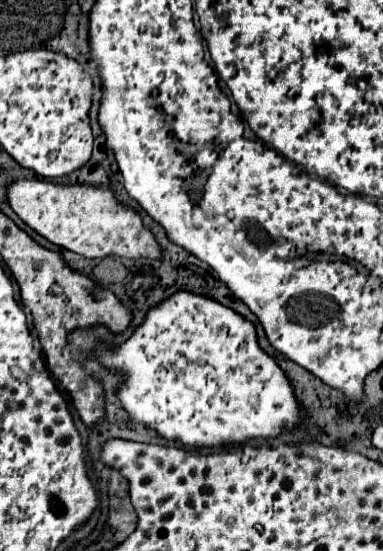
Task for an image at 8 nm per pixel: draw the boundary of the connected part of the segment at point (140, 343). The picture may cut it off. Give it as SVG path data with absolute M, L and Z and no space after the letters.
M191 292L173 294L169 300L149 310L145 322L125 344L119 348L99 344L95 358L107 368L127 374L117 396L133 420L169 440L181 440L193 448L229 442L241 444L249 438L277 436L283 428L293 428L303 418L303 410L295 400L285 372L259 348L255 326L231 308L205 296Z

